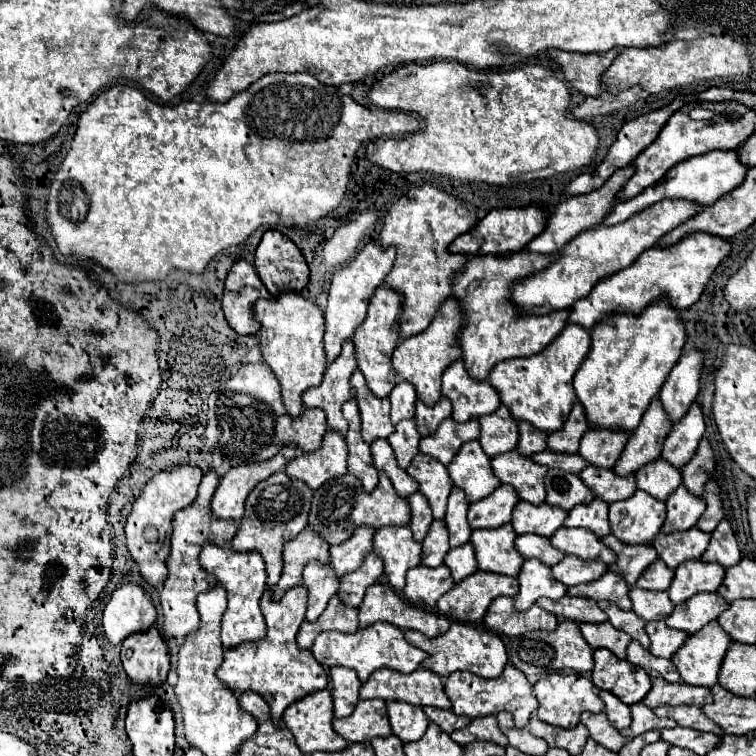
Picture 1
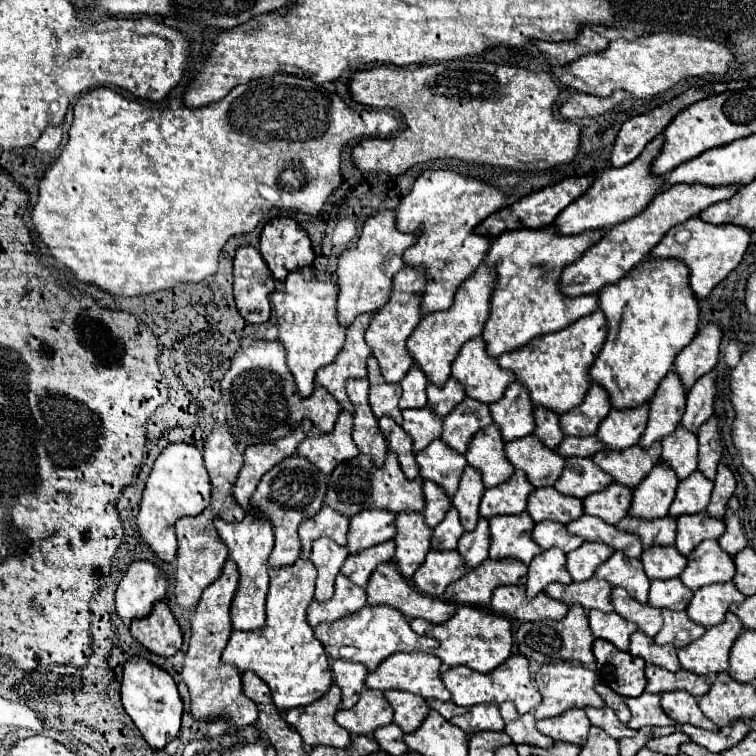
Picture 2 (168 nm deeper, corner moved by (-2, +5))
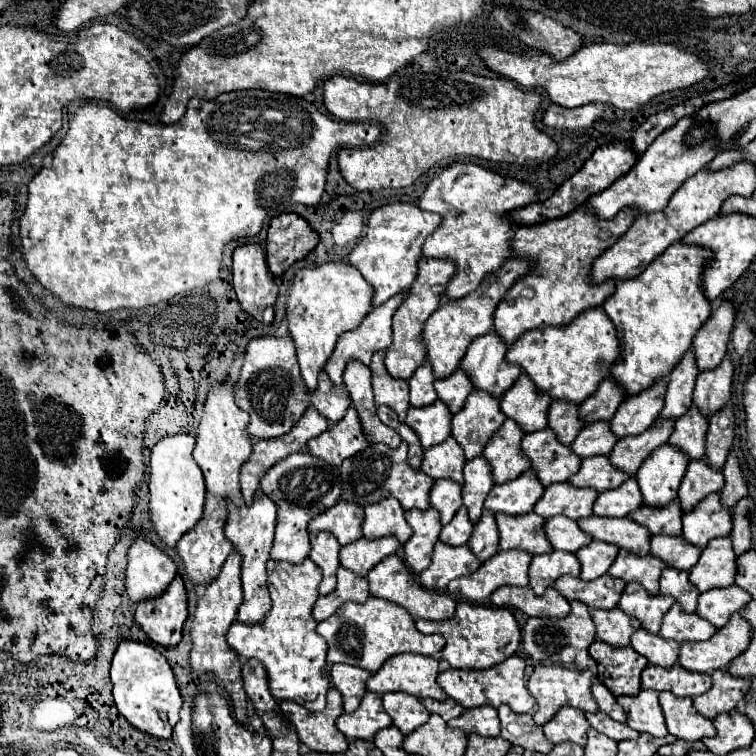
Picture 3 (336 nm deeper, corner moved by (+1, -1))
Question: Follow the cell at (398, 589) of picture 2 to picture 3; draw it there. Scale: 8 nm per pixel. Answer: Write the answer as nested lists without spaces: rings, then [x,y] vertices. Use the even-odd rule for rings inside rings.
[[[390,555],[388,559],[382,559],[366,577],[368,577],[368,583],[370,583],[370,595],[402,605],[414,619],[444,621],[444,619],[450,619],[456,611],[456,599],[454,597],[450,597],[446,593],[424,589],[420,585],[420,581],[412,577],[406,563],[398,555]]]

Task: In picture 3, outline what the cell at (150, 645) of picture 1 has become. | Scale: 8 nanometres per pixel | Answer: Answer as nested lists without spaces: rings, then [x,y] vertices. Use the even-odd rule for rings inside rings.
[[[180,575],[166,587],[160,597],[138,603],[136,623],[142,631],[164,647],[176,645],[182,639],[182,625],[188,619],[188,597]]]

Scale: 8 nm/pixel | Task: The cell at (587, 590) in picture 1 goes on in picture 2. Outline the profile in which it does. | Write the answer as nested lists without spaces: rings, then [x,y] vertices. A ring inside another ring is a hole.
[[[619,551],[611,555],[597,571],[597,579],[605,579],[613,587],[625,587],[631,597],[635,597],[639,603],[647,603],[649,595],[649,579],[643,571],[643,565],[639,559],[631,559]]]

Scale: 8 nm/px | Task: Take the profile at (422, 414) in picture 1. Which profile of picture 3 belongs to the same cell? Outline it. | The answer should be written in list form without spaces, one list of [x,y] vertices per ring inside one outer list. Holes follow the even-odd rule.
[[[456,369],[452,375],[438,379],[434,383],[436,391],[438,391],[438,399],[442,399],[452,413],[458,413],[468,397],[468,393],[474,389],[472,381],[468,379],[468,375],[462,369]]]

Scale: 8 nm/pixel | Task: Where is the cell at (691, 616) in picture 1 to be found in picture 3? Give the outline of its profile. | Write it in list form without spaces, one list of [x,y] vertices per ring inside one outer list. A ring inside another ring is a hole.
[[[730,585],[724,589],[712,589],[700,595],[698,599],[698,615],[708,619],[716,629],[724,627],[732,613],[740,611],[744,605],[752,601],[752,595],[748,595],[738,585]]]

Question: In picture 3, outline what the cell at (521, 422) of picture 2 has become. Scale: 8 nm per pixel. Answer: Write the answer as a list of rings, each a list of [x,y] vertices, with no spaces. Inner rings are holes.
[[[520,375],[516,383],[504,393],[500,407],[506,417],[514,419],[524,433],[540,431],[542,427],[548,425],[548,407],[552,399],[544,395],[528,375]]]

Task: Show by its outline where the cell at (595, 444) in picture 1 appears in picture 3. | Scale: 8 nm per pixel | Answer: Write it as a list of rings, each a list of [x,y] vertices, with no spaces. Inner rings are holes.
[[[658,379],[656,385],[648,387],[648,391],[640,391],[640,395],[626,399],[618,407],[614,419],[610,421],[612,431],[618,439],[622,439],[624,435],[640,435],[656,421],[656,415],[664,405],[666,385],[666,379]]]

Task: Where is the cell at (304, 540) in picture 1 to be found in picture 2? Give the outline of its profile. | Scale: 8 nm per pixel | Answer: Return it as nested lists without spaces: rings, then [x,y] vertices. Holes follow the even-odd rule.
[[[323,507],[315,517],[307,519],[299,525],[301,559],[309,559],[311,543],[319,537],[327,537],[341,547],[347,545],[347,539],[345,539],[347,529],[349,529],[349,519],[347,517],[343,517],[341,513],[335,513],[329,507]]]

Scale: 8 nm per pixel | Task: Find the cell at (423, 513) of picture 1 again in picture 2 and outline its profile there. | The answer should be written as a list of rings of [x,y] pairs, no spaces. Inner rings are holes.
[[[423,481],[423,493],[425,493],[425,523],[433,529],[437,523],[443,521],[445,511],[451,507],[451,499],[431,481]]]

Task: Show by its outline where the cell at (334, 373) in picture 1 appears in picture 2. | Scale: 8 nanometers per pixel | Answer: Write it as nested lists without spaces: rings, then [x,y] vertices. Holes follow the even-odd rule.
[[[359,315],[349,327],[347,327],[347,337],[345,345],[335,357],[335,361],[327,367],[321,367],[315,375],[317,387],[327,389],[329,395],[333,395],[341,409],[347,409],[353,413],[353,405],[345,393],[345,383],[351,377],[365,377],[367,375],[367,357],[371,355],[371,349],[367,347],[363,333],[371,321],[371,315]]]

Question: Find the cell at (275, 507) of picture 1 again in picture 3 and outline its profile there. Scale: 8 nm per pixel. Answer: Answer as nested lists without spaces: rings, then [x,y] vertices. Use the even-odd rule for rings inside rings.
[[[300,451],[274,463],[270,471],[266,471],[266,475],[262,477],[260,487],[278,505],[276,539],[274,539],[270,557],[274,561],[302,563],[310,551],[308,523],[316,515],[324,513],[328,507],[336,505],[336,501],[340,499],[340,491],[342,491],[340,477],[334,471],[330,471],[326,461],[310,455],[308,451]]]

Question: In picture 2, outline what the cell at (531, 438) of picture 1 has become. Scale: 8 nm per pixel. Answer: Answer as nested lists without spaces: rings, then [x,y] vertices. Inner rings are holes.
[[[535,407],[533,409],[533,417],[535,417],[535,431],[533,435],[549,449],[555,449],[561,439],[565,437],[559,429],[559,415],[557,413],[551,413],[543,407]]]

